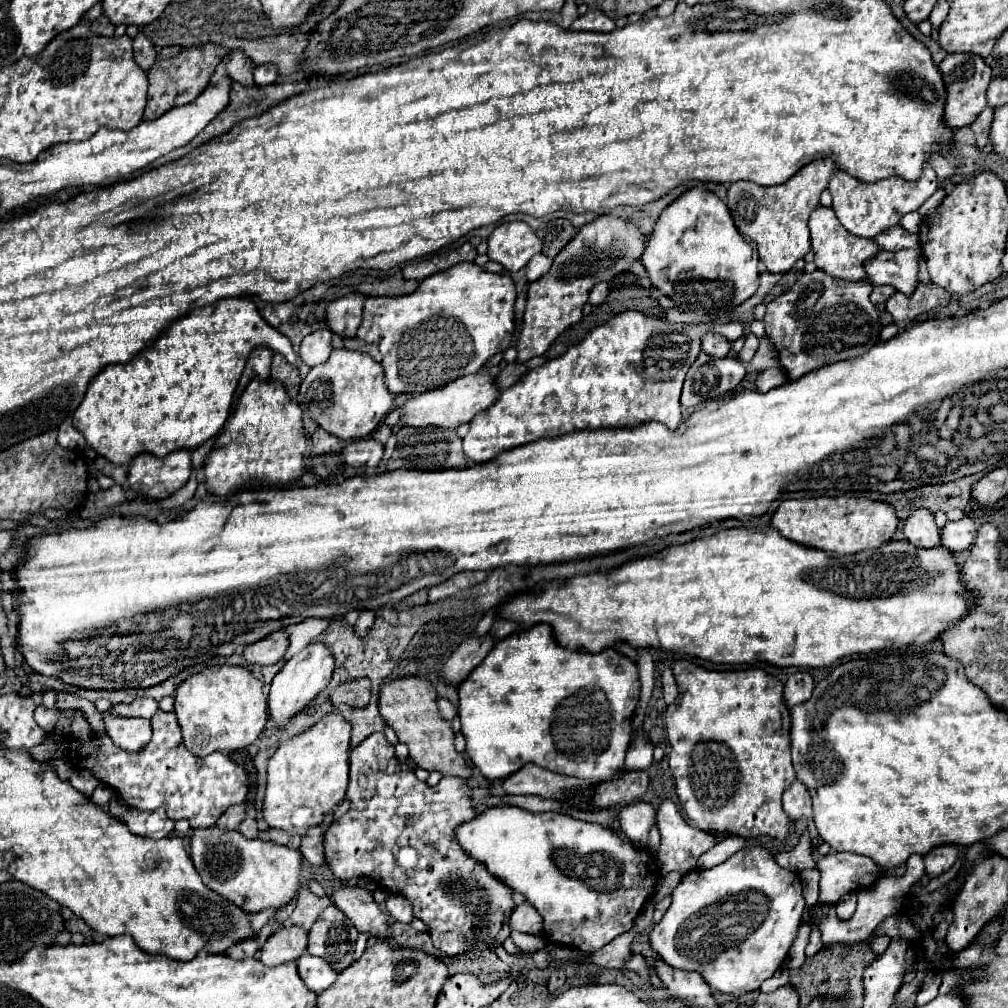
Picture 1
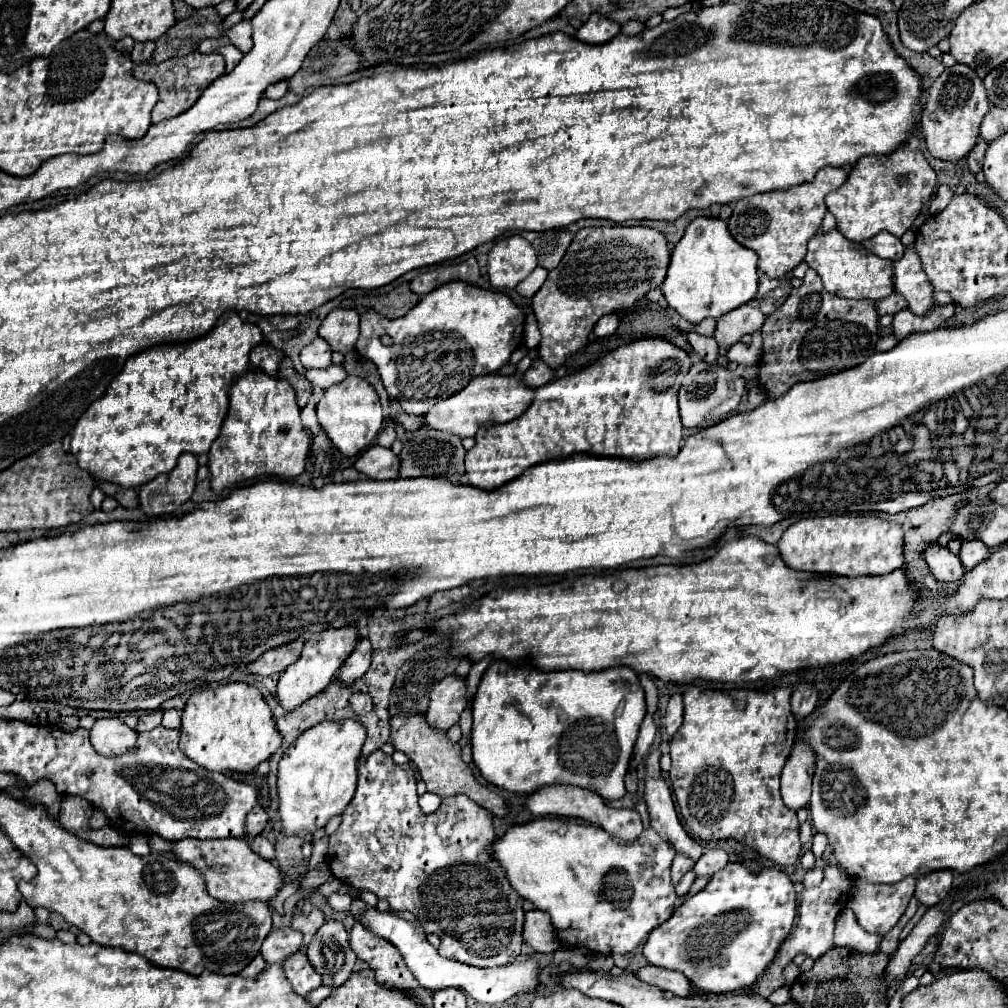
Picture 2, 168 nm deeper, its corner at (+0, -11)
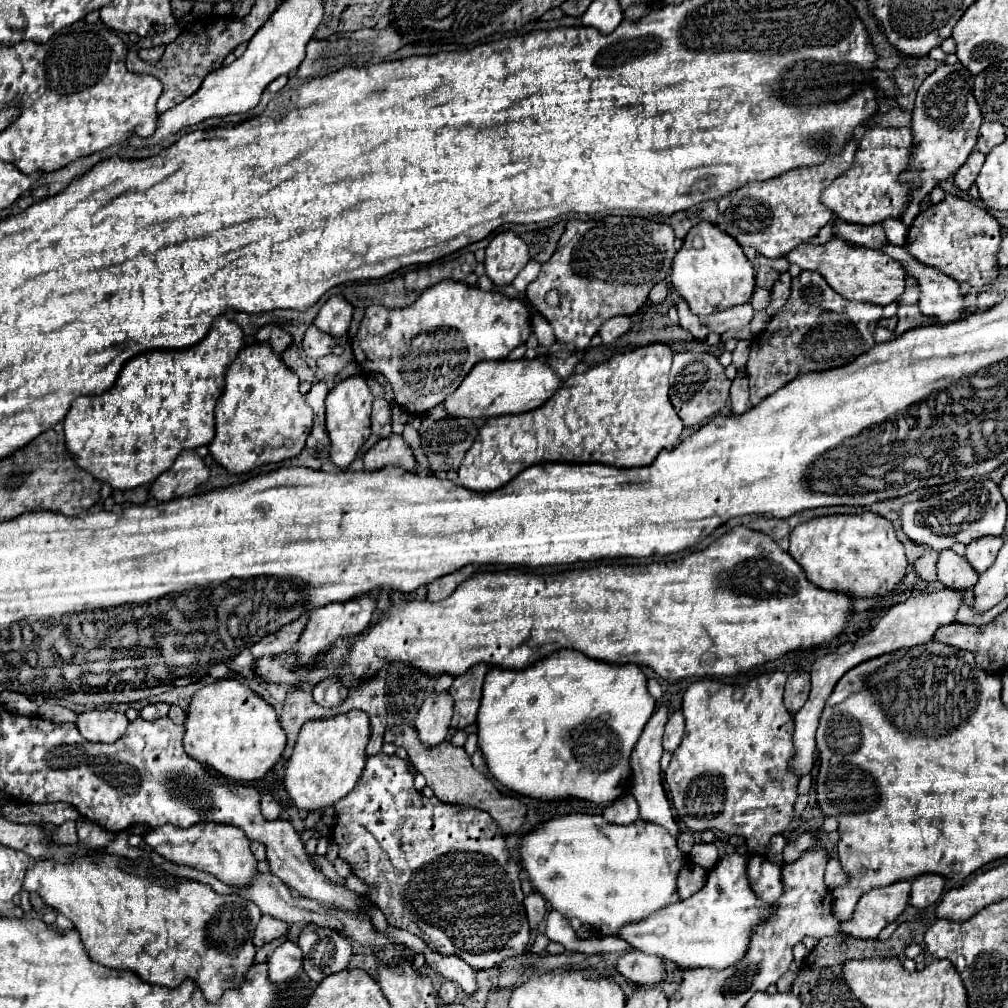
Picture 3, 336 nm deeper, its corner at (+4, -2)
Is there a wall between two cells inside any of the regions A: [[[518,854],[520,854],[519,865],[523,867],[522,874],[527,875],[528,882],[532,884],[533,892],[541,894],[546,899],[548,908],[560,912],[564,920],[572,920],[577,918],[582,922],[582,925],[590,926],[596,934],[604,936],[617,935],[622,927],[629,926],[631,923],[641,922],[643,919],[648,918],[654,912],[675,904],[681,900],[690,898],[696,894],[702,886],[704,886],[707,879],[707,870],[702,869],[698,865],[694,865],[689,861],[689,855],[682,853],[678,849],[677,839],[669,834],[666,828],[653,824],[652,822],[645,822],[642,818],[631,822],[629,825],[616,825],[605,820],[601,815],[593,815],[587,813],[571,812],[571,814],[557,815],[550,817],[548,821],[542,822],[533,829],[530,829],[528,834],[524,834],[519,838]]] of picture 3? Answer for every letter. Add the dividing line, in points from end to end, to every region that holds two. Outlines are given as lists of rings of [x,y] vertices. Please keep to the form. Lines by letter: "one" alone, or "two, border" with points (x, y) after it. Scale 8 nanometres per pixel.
A: two, border (689, 862), (676, 875), (676, 891), (679, 898)

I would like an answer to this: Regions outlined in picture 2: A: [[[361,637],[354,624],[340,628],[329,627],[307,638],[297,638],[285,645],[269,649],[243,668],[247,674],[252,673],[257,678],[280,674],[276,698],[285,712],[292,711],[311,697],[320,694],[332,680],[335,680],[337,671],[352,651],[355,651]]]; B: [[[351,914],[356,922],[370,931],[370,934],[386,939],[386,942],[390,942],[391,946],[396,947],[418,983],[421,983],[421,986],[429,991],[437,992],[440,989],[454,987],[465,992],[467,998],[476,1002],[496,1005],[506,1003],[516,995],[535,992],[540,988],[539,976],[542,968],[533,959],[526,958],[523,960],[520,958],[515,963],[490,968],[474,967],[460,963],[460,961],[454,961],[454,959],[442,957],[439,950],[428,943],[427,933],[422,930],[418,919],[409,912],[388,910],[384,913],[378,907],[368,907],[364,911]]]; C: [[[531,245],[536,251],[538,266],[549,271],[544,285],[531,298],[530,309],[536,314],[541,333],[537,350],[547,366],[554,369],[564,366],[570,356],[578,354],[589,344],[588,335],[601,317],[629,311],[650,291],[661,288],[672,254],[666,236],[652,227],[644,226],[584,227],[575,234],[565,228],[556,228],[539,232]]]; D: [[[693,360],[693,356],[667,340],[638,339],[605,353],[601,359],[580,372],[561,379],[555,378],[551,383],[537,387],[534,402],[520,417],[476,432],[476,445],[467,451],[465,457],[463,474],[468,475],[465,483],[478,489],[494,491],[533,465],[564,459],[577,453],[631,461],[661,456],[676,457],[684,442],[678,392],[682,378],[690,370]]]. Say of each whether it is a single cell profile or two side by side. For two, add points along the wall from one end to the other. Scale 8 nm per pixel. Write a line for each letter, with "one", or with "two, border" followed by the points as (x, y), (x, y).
A: two, border (305, 638), (299, 656), (280, 674)
B: one
C: two, border (575, 234), (557, 265), (549, 271)
D: one

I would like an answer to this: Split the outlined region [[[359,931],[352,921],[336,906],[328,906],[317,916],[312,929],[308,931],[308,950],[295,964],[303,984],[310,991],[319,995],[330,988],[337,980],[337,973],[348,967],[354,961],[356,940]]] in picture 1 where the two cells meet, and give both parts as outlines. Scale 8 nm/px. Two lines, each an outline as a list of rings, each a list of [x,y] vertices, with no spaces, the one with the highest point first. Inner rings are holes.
[[[328,906],[308,931],[308,950],[326,960],[337,973],[354,961],[359,931],[336,906]]]
[[[310,953],[302,955],[295,964],[303,984],[317,995],[325,992],[337,980],[337,972],[332,966]]]

